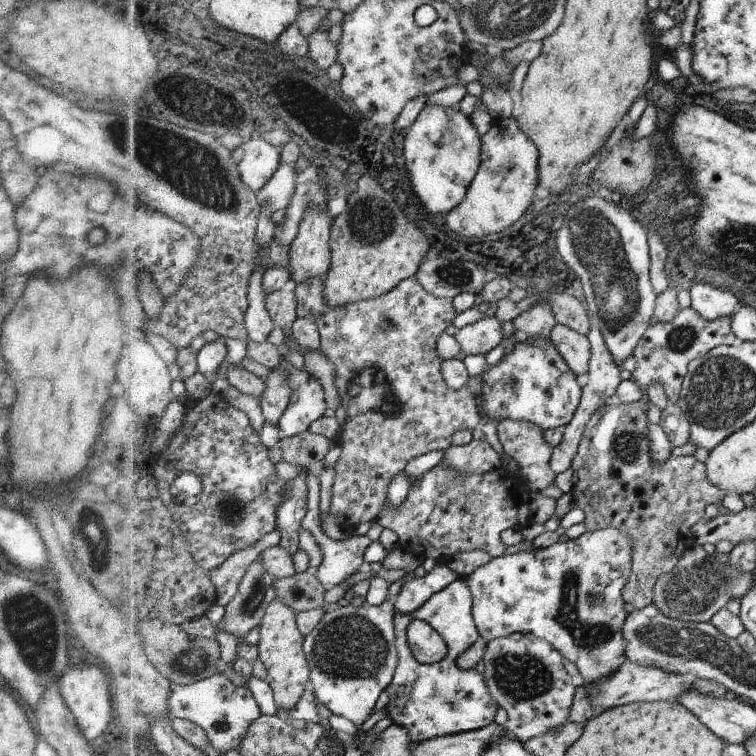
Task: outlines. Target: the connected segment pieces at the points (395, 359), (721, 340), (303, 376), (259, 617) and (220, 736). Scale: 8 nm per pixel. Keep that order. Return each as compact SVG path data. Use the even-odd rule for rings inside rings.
M415 276L402 280L397 287L390 292L386 292L386 295L376 296L371 300L362 300L355 304L348 304L345 306L338 306L334 308L329 304L327 295L325 294L325 278L312 278L308 282L300 282L296 284L297 300L298 300L298 313L299 317L311 317L316 318L318 326L320 326L321 336L323 344L321 348L338 366L338 388L342 392L344 405L349 409L349 419L342 429L340 435L340 444L342 448L341 459L337 463L337 475L335 478L335 485L333 486L333 501L331 504L331 514L336 518L339 526L346 530L346 532L352 533L365 522L375 522L375 519L380 514L380 510L384 508L384 502L388 497L388 484L392 482L394 476L398 476L405 470L409 461L415 457L424 455L425 453L433 450L447 450L452 445L452 438L458 430L470 430L475 427L481 427L483 423L482 417L477 410L476 402L469 389L466 387L460 390L450 390L446 386L446 382L443 380L442 375L442 361L438 358L438 352L436 352L436 340L438 336L448 328L448 318L456 318L456 310L452 308L452 299L444 297L434 297L429 294L419 283Z
M690 307L681 309L672 322L657 322L650 326L641 343L638 344L637 351L633 353L638 366L632 372L632 381L641 390L645 390L644 392L652 383L659 382L664 388L669 403L677 404L690 363L709 355L715 347L736 345L740 342L733 332L732 322L732 315L706 320L697 309Z
M291 366L290 384L294 396L284 418L280 420L279 428L284 436L296 438L308 432L308 428L328 412L328 402L322 382L314 378L308 369Z
M262 558L256 560L240 586L240 593L226 608L227 613L218 628L238 638L261 626L272 602L279 598L276 582Z
M223 670L212 678L192 685L172 681L170 712L172 719L186 718L202 727L214 748L224 754L231 749L241 752L250 728L263 716L261 704L258 704L254 692L247 686L236 685Z

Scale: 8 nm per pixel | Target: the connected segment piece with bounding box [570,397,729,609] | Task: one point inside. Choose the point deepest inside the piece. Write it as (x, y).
(619, 484)

